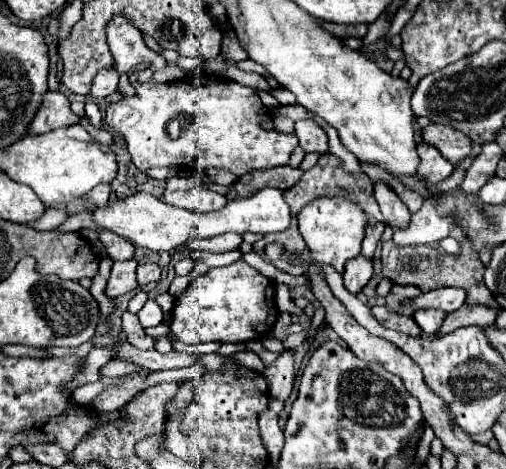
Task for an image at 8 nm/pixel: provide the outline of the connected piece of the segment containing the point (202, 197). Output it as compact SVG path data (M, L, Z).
M195 187L189 191L165 191L163 201L187 211L215 211L221 209L227 203L227 197L207 189L207 187Z

